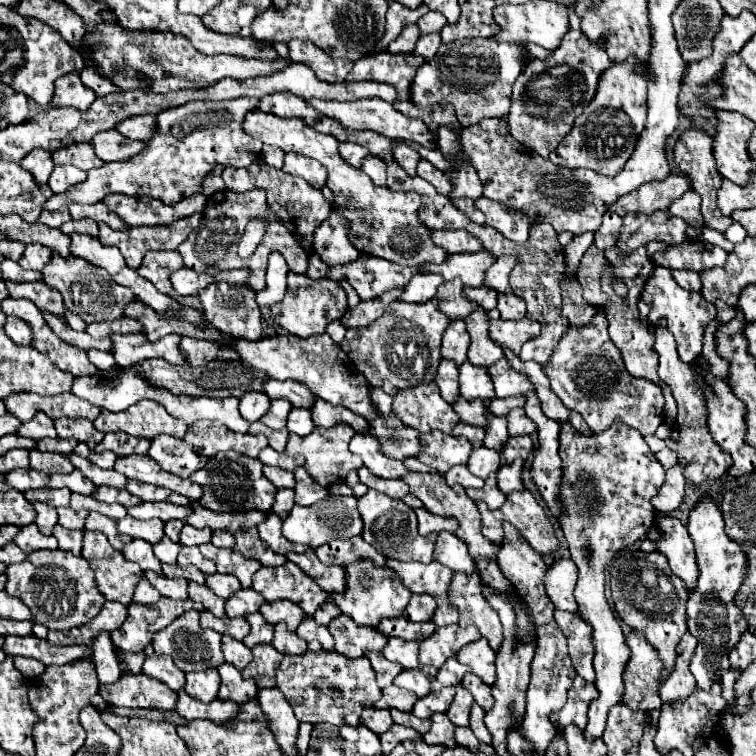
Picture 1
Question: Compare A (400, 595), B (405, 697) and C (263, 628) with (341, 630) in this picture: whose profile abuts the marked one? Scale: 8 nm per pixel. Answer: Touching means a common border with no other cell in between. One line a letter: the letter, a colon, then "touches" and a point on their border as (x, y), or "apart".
A: touches (356, 622)
B: apart
C: apart

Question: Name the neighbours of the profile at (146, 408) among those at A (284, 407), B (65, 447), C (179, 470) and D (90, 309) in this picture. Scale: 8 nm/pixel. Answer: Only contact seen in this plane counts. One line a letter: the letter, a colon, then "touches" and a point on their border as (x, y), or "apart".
A: apart
B: apart
C: touches (167, 434)
D: apart

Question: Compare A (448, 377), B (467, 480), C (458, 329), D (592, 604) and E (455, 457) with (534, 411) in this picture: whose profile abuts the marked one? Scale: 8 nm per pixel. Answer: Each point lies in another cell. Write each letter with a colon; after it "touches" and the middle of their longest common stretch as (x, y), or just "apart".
A: apart
B: apart
C: apart
D: touches (562, 470)
E: apart

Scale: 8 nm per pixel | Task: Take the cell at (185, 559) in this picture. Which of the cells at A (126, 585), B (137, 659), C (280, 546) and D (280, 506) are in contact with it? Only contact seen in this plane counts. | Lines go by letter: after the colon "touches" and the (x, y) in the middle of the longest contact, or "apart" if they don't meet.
A: apart
B: apart
C: apart
D: apart

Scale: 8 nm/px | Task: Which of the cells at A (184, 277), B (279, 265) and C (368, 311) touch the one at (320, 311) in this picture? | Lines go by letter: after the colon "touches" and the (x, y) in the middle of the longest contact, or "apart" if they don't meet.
A: apart
B: touches (285, 290)
C: touches (344, 312)

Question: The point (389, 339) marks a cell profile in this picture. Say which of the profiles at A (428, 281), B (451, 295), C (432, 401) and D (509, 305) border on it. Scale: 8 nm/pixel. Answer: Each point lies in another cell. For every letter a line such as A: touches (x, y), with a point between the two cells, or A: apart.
A: touches (415, 303)
B: touches (441, 311)
C: touches (414, 386)
D: apart

